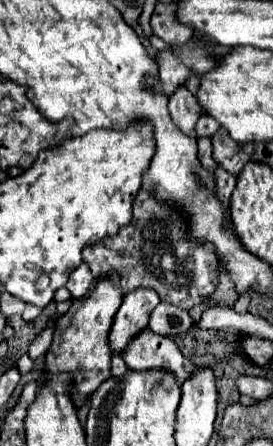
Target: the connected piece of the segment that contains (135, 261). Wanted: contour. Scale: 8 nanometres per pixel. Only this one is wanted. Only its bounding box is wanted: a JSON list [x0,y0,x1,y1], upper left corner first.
[83,189,219,309]

